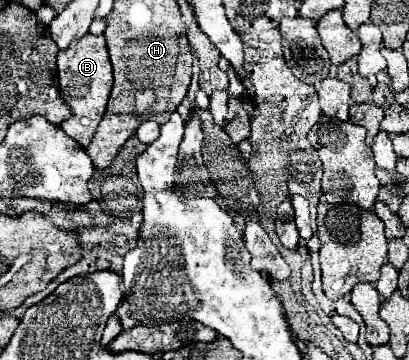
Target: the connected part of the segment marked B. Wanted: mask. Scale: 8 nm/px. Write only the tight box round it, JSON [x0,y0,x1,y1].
[58,35,112,147]

